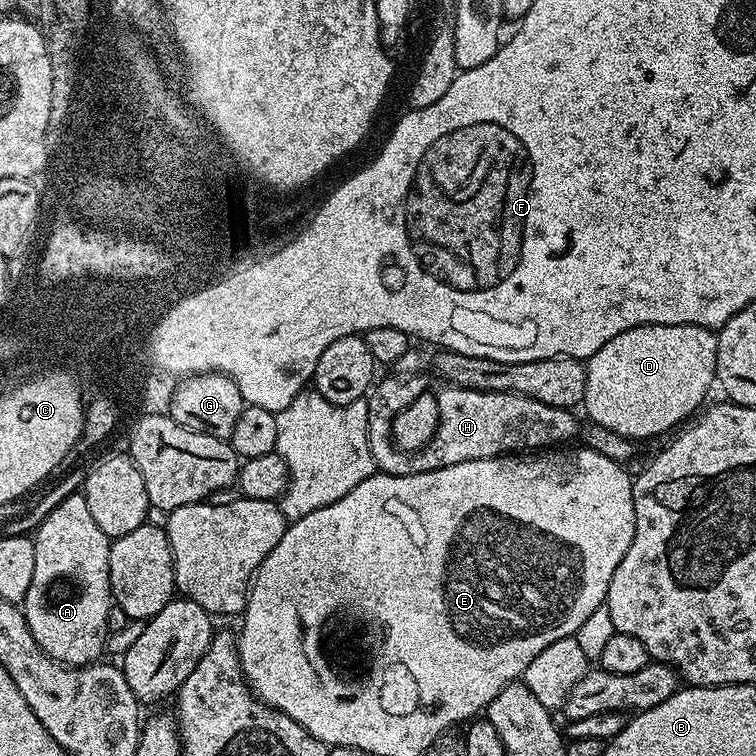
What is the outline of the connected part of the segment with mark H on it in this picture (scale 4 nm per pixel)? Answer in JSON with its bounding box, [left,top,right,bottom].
[366,376,576,476]

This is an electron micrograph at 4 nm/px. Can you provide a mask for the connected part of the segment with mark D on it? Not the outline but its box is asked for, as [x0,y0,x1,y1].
[582,324,717,442]

